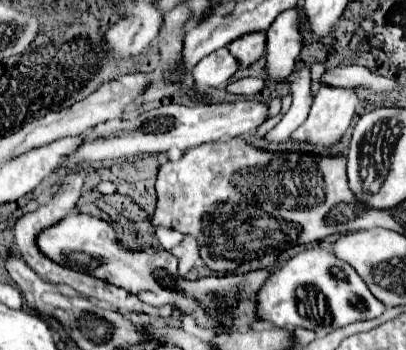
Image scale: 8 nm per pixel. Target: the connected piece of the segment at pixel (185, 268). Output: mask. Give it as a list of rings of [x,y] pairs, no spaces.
[[[184,237],[184,243],[178,245],[176,249],[172,249],[172,253],[178,257],[178,273],[180,277],[186,277],[188,271],[196,265],[198,259],[198,245],[194,237]]]

